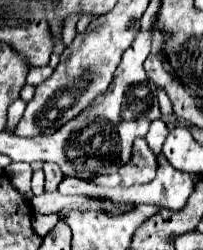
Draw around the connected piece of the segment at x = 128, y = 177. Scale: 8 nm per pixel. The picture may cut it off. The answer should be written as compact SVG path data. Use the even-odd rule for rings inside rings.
M143 138L135 140L133 146L133 158L127 166L119 168L121 174L121 184L123 186L133 186L133 184L143 184L155 178L157 172L157 158L155 154L149 150L147 142Z

